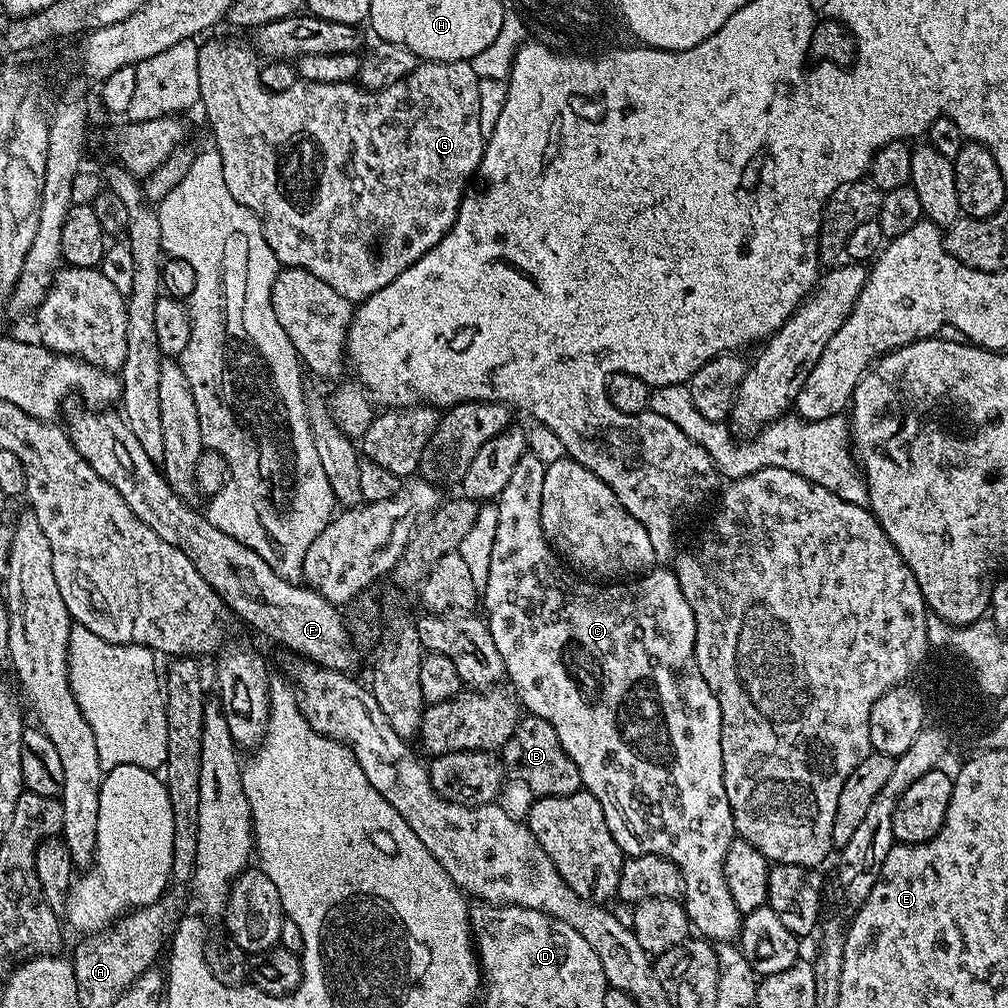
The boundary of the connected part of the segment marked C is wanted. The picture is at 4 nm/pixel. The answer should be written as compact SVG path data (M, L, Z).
M527 454L520 456L518 458L518 466L514 466L514 474L510 474L510 482L506 482L506 486L500 491L498 503L496 504L496 509L498 510L498 526L494 530L494 550L490 550L490 570L488 571L488 577L486 578L486 586L482 589L482 604L485 604L485 606L489 608L488 616L486 615L486 623L490 630L490 634L493 635L494 643L498 648L498 653L502 656L502 662L505 664L505 670L507 672L507 679L509 681L512 679L512 684L516 687L517 693L515 692L515 695L518 697L519 703L523 705L531 715L542 718L546 722L550 722L550 726L554 726L554 734L558 734L558 742L562 742L562 750L566 750L566 754L570 754L574 766L578 766L581 785L583 785L590 795L594 798L598 798L598 802L606 814L606 826L610 826L610 834L614 834L614 842L618 842L621 852L628 856L641 856L643 852L649 852L650 854L658 854L659 856L670 858L670 862L674 862L682 874L682 882L684 883L682 903L684 908L688 911L691 927L695 929L695 931L697 928L697 930L700 931L697 933L699 933L701 937L707 938L712 942L717 942L716 940L735 941L740 934L742 913L738 910L738 906L730 894L730 886L726 886L724 863L726 862L726 850L730 850L730 842L737 839L738 833L734 826L732 807L726 798L724 771L722 770L722 734L720 733L722 730L722 710L718 706L718 698L710 690L706 678L702 678L702 670L698 670L698 662L696 661L696 627L694 626L694 614L690 610L690 602L686 602L686 594L682 594L675 571L668 569L667 572L667 570L664 569L667 567L664 566L653 567L651 570L643 573L639 578L632 578L627 582L605 583L608 584L605 588L599 588L599 586L596 585L599 583L593 582L588 578L581 578L579 575L569 571L569 569L558 559L557 553L554 551L552 545L548 543L548 540L544 536L544 531L542 530L540 511L542 510L542 482L544 481L545 467L546 466L542 462L538 462L538 458L534 458Z

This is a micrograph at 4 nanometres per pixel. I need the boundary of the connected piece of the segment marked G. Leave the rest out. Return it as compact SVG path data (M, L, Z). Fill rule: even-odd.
M212 40L209 44L201 43L197 47L199 103L204 104L208 124L212 127L212 136L216 139L214 151L222 158L222 174L226 188L236 202L246 206L260 219L262 234L266 238L270 250L274 250L276 259L283 265L272 287L274 315L278 318L282 330L286 330L286 338L290 338L303 367L307 371L309 368L314 375L321 376L324 380L332 380L343 370L344 364L346 368L346 345L348 328L352 325L353 302L370 298L370 294L382 290L382 286L390 286L390 282L394 282L394 278L398 278L398 274L402 274L402 270L414 266L414 262L418 262L418 258L422 258L422 254L426 254L432 249L452 229L457 220L457 212L466 195L466 184L479 171L481 159L484 156L486 137L482 134L479 125L478 86L480 77L474 74L469 61L442 62L437 60L417 63L416 69L399 87L390 86L377 92L369 92L352 82L313 84L310 90L304 90L308 92L300 92L301 90L268 92L260 81L261 61L249 45L248 48L244 44L235 44L232 40Z

